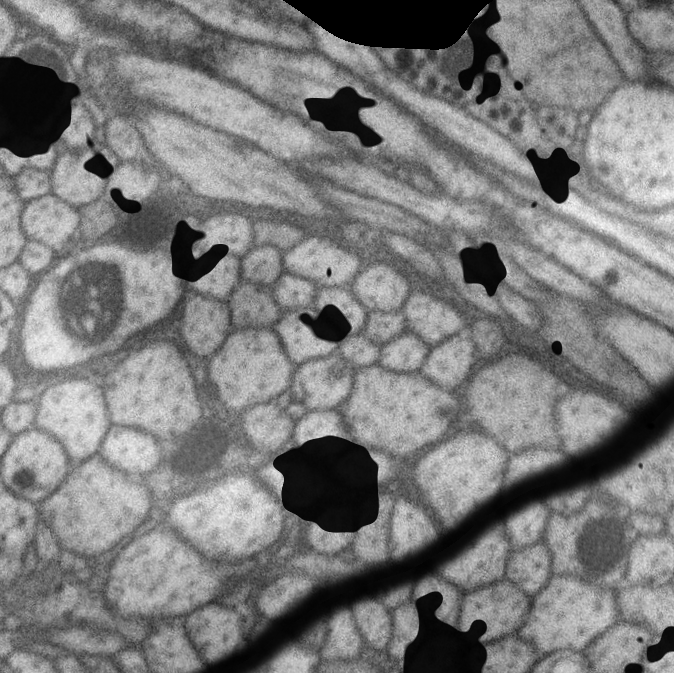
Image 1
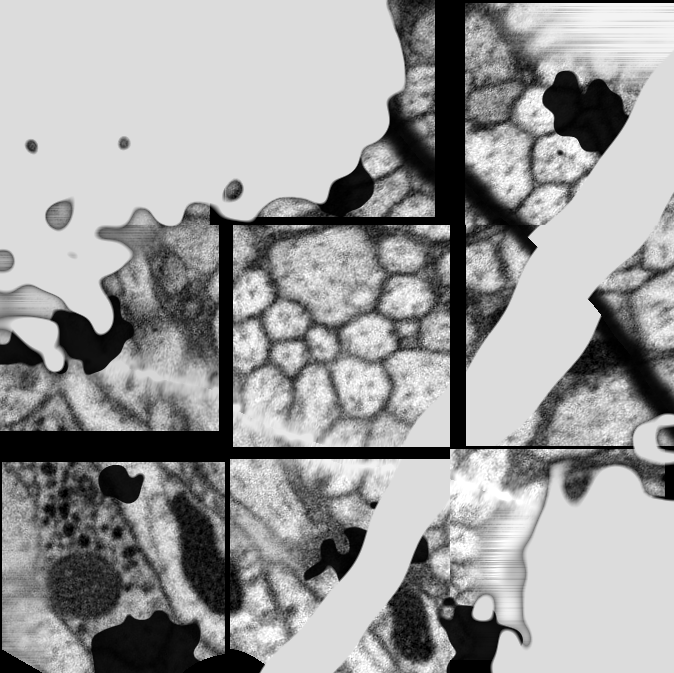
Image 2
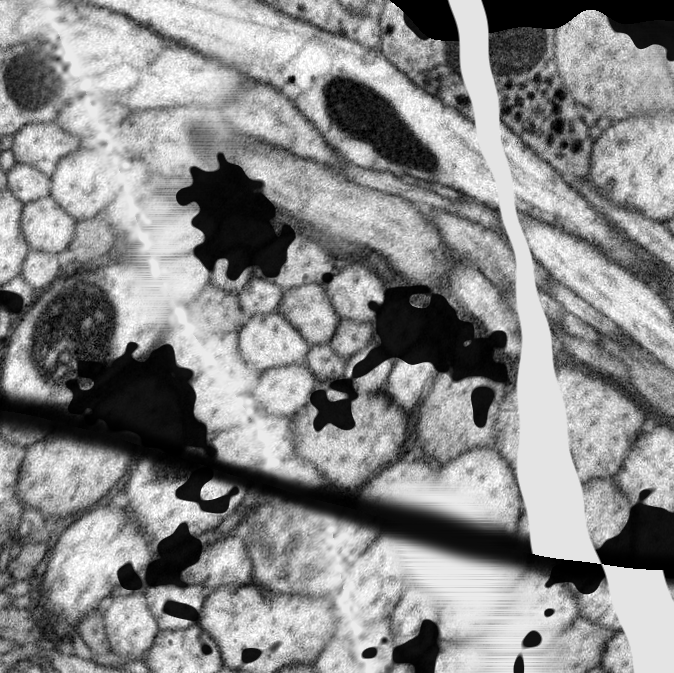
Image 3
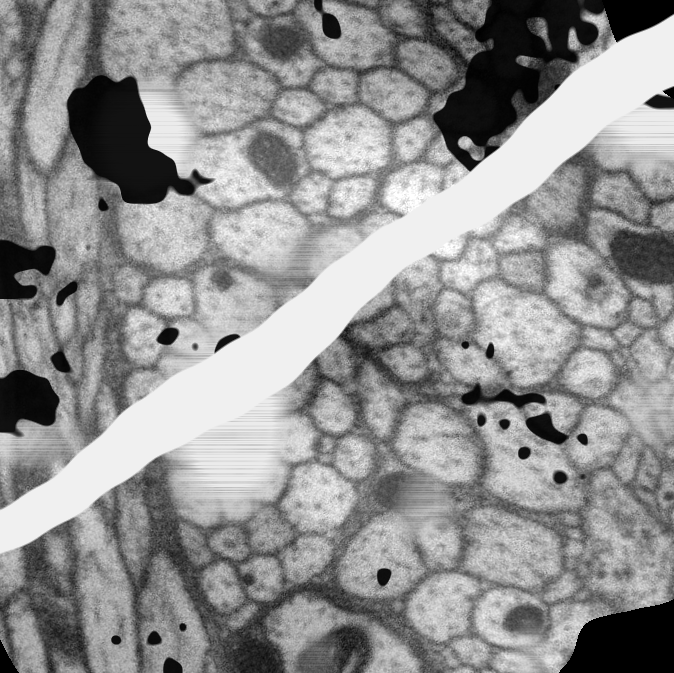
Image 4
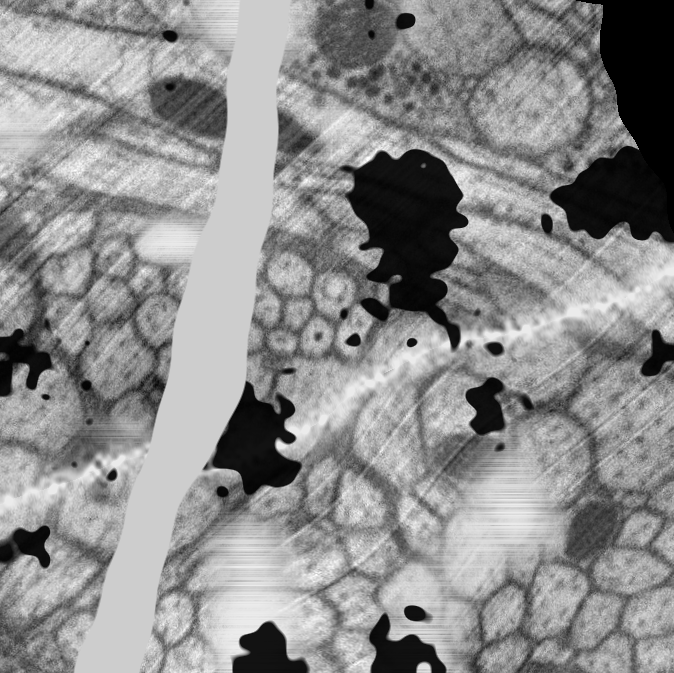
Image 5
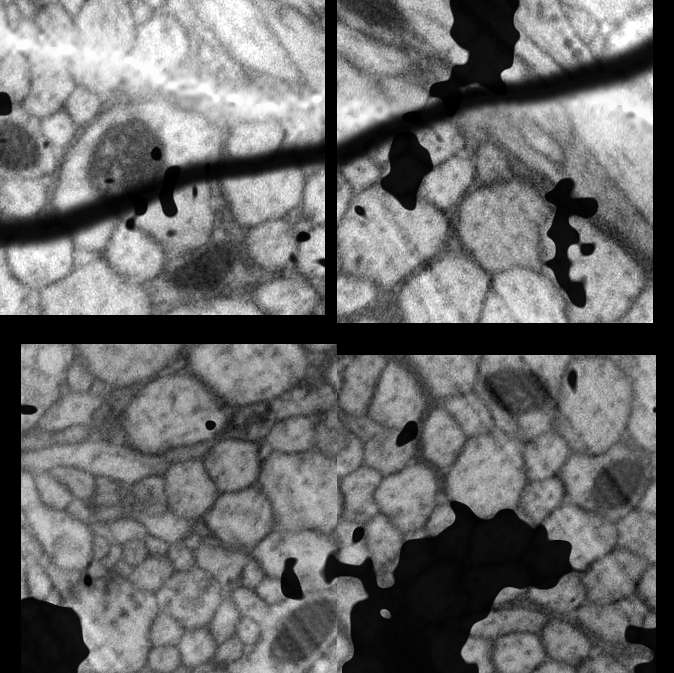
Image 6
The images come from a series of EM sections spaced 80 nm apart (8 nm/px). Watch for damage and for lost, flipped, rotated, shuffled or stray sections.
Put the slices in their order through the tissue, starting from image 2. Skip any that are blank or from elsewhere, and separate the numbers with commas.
2, 3, 5, 6, 1, 4

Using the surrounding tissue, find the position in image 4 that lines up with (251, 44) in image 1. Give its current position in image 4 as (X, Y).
(48, 662)

